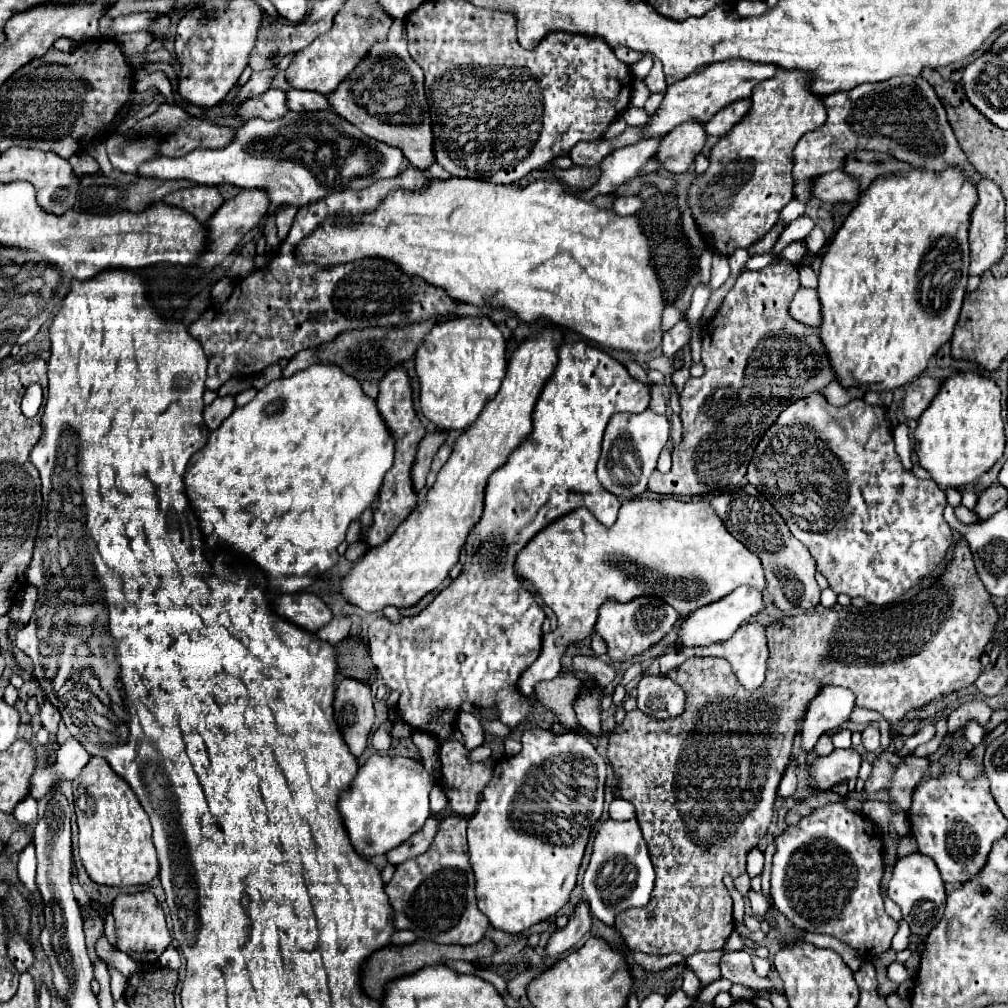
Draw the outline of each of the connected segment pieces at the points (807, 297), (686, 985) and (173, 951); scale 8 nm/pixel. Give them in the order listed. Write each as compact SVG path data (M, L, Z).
M800 287L798 293L790 301L790 315L808 327L818 327L820 323L820 303L816 289L804 289Z
M686 967L686 971L684 971L684 983L682 983L682 989L684 989L688 995L696 997L696 995L698 995L698 987L700 987L700 981L698 981L696 973L694 973L690 967Z
M170 943L166 947L166 951L160 955L160 965L162 967L168 967L168 969L180 969L180 953L178 953L178 947L174 943Z

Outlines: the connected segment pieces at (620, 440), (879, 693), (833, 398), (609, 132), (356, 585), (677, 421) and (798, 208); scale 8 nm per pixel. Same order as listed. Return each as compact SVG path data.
M650 409L638 415L630 415L630 413L614 415L604 431L602 455L598 461L598 479L602 487L614 493L616 497L626 497L626 499L640 497L646 491L648 477L656 469L660 451L666 447L668 429L670 429L668 417L658 415Z
M964 537L958 539L956 547L954 547L954 557L952 561L946 565L944 573L938 575L938 579L928 585L926 589L920 589L914 597L898 601L898 603L890 603L890 605L870 605L862 611L846 611L846 609L826 609L826 611L812 611L812 613L800 613L794 617L786 617L780 619L776 623L770 623L766 627L766 643L768 643L768 671L766 671L766 679L762 683L762 687L758 687L756 691L748 691L744 689L738 681L736 675L730 673L730 665L724 659L718 657L698 657L698 659L688 659L686 663L682 663L680 667L672 669L668 673L670 679L674 679L674 683L682 685L688 699L686 699L686 711L684 715L680 715L678 719L666 719L662 723L656 723L656 719L650 719L648 715L642 715L642 711L634 709L628 711L624 721L618 723L614 727L614 731L610 733L608 739L608 749L606 749L606 757L614 769L614 775L618 779L620 785L620 799L630 801L636 807L636 819L640 823L642 835L648 843L648 851L650 851L650 859L656 871L656 883L654 883L654 891L650 897L650 903L646 907L638 907L638 909L626 909L622 915L618 915L616 919L616 929L620 931L620 935L624 937L626 945L632 951L642 951L648 955L668 955L668 953L682 953L684 957L690 957L694 953L700 951L714 951L714 949L722 949L726 939L730 937L730 933L734 931L734 919L732 919L732 897L726 889L726 885L722 883L724 875L732 875L738 877L746 871L746 855L752 847L758 845L758 841L766 835L766 829L772 821L772 809L774 809L774 801L776 801L776 791L778 791L778 783L784 775L784 769L790 761L790 753L792 753L792 743L794 737L798 733L798 721L804 719L810 701L818 695L818 691L824 685L840 685L850 689L856 695L856 705L864 707L864 709L872 709L878 711L890 725L900 723L908 711L920 711L924 709L930 701L934 699L942 699L944 695L958 691L958 689L966 689L970 687L978 675L982 673L982 663L980 663L980 655L984 653L986 645L992 643L994 633L996 633L996 623L1000 621L998 613L996 613L996 605L992 603L992 595L982 587L982 581L978 579L978 573L974 571L974 563L972 563L972 553L968 547L968 541Z
M838 379L830 381L828 387L824 387L820 393L822 393L824 399L830 401L832 405L844 405L844 403L856 399L856 397L862 397L860 389L856 389L856 387L852 387L852 389L844 389L844 387L838 383Z
M621 117L616 119L614 123L610 123L608 129L606 129L606 133L604 133L604 137L602 139L606 139L606 141L612 141L614 137L618 137L624 129L626 129L628 126L626 125L626 122Z
M544 329L514 351L498 395L486 403L478 419L456 439L452 455L440 469L426 499L400 523L384 545L368 549L368 553L344 575L340 593L346 603L368 613L382 611L388 605L406 609L416 605L448 577L452 565L458 563L458 553L466 543L470 527L480 519L486 479L530 433L532 409L558 363L558 343L560 333Z
M672 414L671 423L671 438L673 442L673 447L677 447L682 440L682 422L678 415Z
M792 199L784 209L782 209L782 215L780 215L780 219L784 221L784 223L790 223L790 221L794 221L794 219L798 219L798 217L802 217L804 215L804 209L806 209L806 205L802 203L802 201L798 201L798 199Z

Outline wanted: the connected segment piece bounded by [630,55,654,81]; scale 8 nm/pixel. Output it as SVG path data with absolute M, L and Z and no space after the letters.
M644 55L638 63L634 63L632 67L630 67L630 71L632 71L632 75L634 75L634 79L636 81L642 81L646 75L648 75L648 71L652 69L652 57L650 55Z

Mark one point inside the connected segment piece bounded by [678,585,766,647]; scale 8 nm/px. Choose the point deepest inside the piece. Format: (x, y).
(716, 622)

